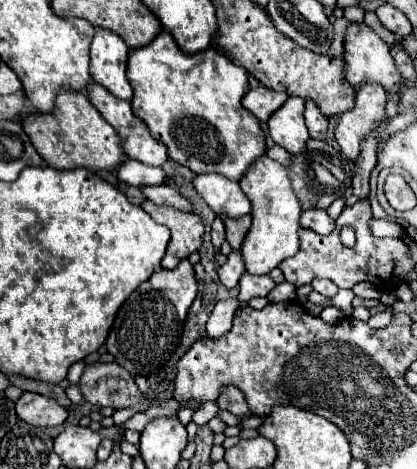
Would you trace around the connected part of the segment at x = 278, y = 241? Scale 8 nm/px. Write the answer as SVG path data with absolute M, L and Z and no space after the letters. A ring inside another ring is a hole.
M269 156L257 158L239 184L253 204L253 224L249 228L247 238L243 240L241 254L249 274L269 274L285 258L291 258L299 252L299 218L303 208L291 186L289 170L283 164L271 160Z

